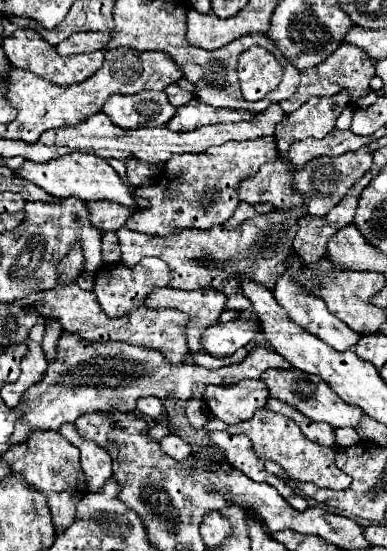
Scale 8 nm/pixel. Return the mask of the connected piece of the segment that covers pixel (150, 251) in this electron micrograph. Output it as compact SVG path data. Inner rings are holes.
M296 207L296 209L276 209L272 215L256 217L244 221L240 227L228 231L222 225L216 225L212 229L180 229L176 233L168 233L164 237L160 235L148 235L148 233L136 233L126 227L118 229L118 245L122 249L120 263L126 267L134 267L140 263L142 257L146 255L156 255L164 259L172 271L174 279L170 287L176 289L204 289L204 287L214 287L226 293L228 297L228 309L234 311L246 311L250 307L248 299L236 291L236 283L232 283L232 273L236 275L248 275L250 279L256 279L256 283L264 283L264 287L272 289L272 279L280 275L280 267L284 267L284 255L292 251L292 239L296 235L298 219L306 215L306 207ZM210 253L212 259L216 259L216 267L208 271L208 267L198 267L194 265L194 259L200 255Z

